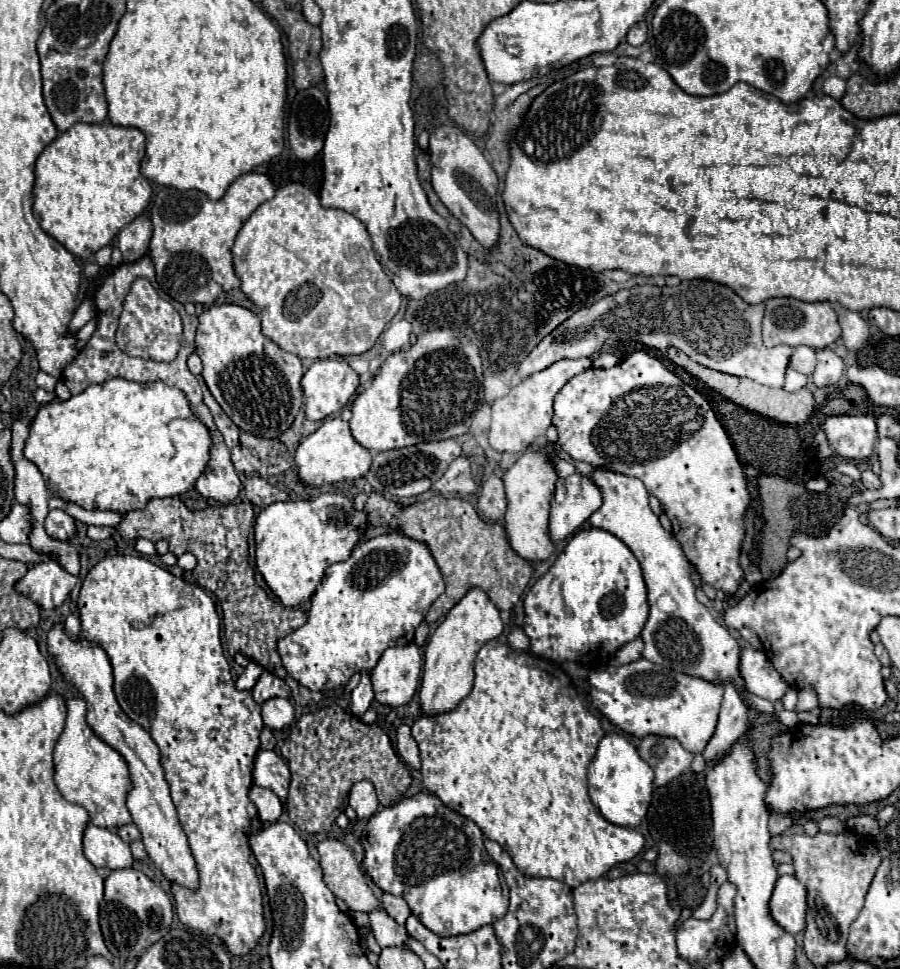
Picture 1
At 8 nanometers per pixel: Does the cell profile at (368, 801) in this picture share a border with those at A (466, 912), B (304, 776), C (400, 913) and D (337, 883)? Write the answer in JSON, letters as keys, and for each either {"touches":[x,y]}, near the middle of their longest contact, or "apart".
{"A":{"touches":[373,814]},"B":{"touches":[373,787]},"C":"apart","D":"apart"}

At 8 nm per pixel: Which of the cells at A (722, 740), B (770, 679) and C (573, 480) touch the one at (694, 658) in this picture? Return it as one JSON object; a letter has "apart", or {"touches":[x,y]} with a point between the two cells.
{"A":{"touches":[733,685]},"B":{"touches":[739,668]},"C":{"touches":[601,500]}}

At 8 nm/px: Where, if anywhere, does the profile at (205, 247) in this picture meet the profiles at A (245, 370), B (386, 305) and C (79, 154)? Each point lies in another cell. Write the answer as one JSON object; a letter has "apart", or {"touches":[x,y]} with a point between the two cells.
{"A":{"touches":[209,306]},"B":{"touches":[238,233]},"C":{"touches":[151,201]}}

